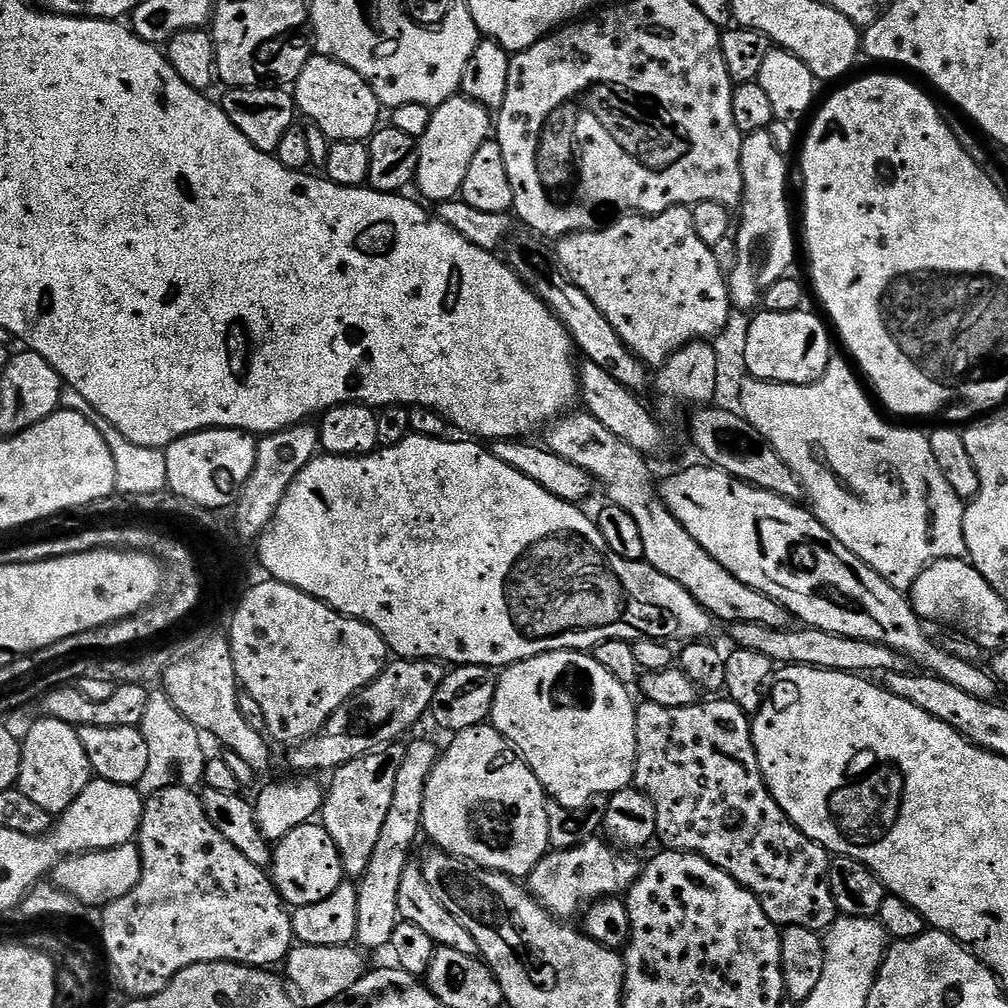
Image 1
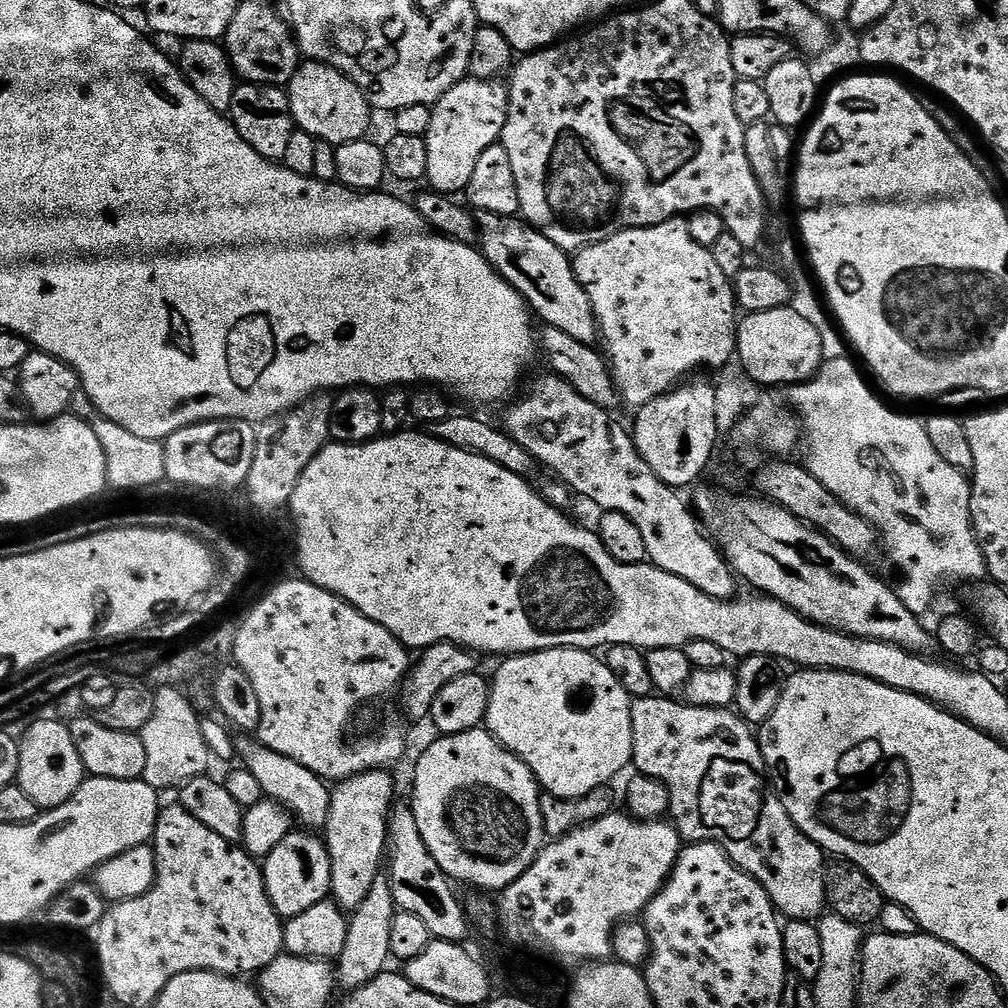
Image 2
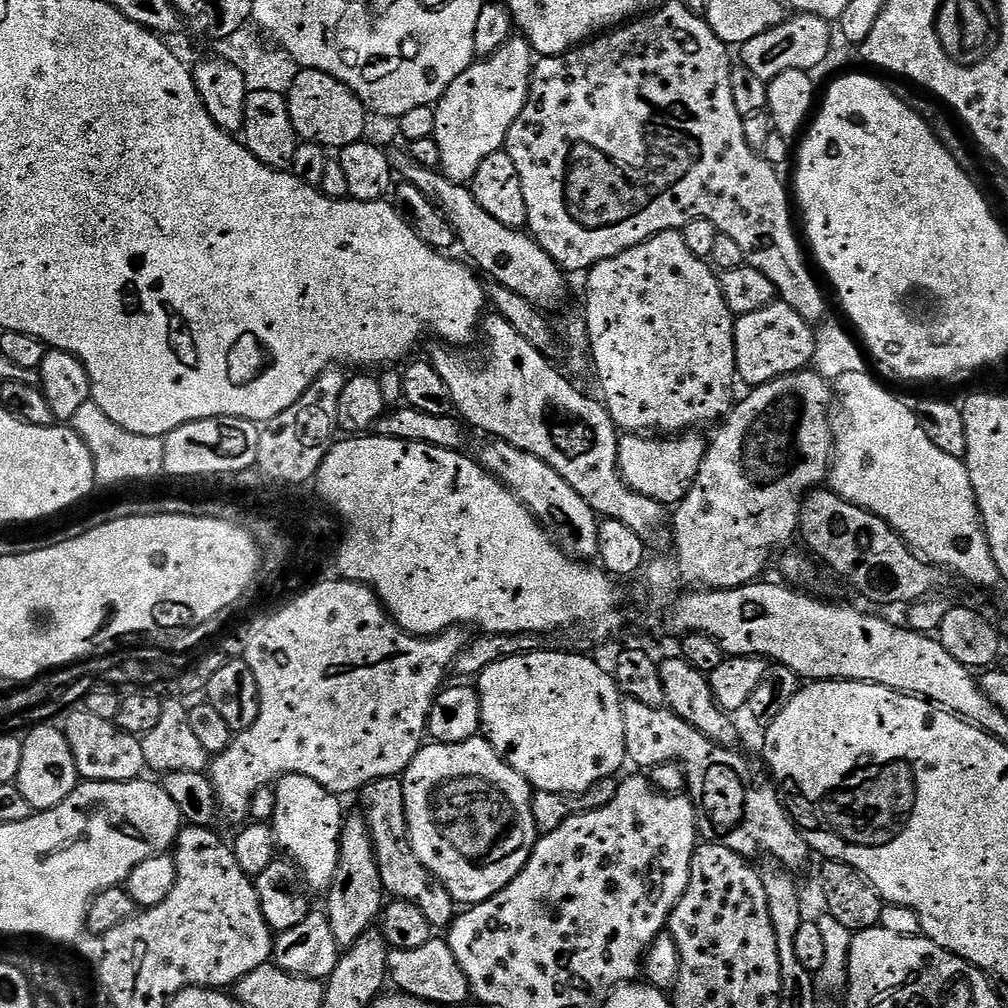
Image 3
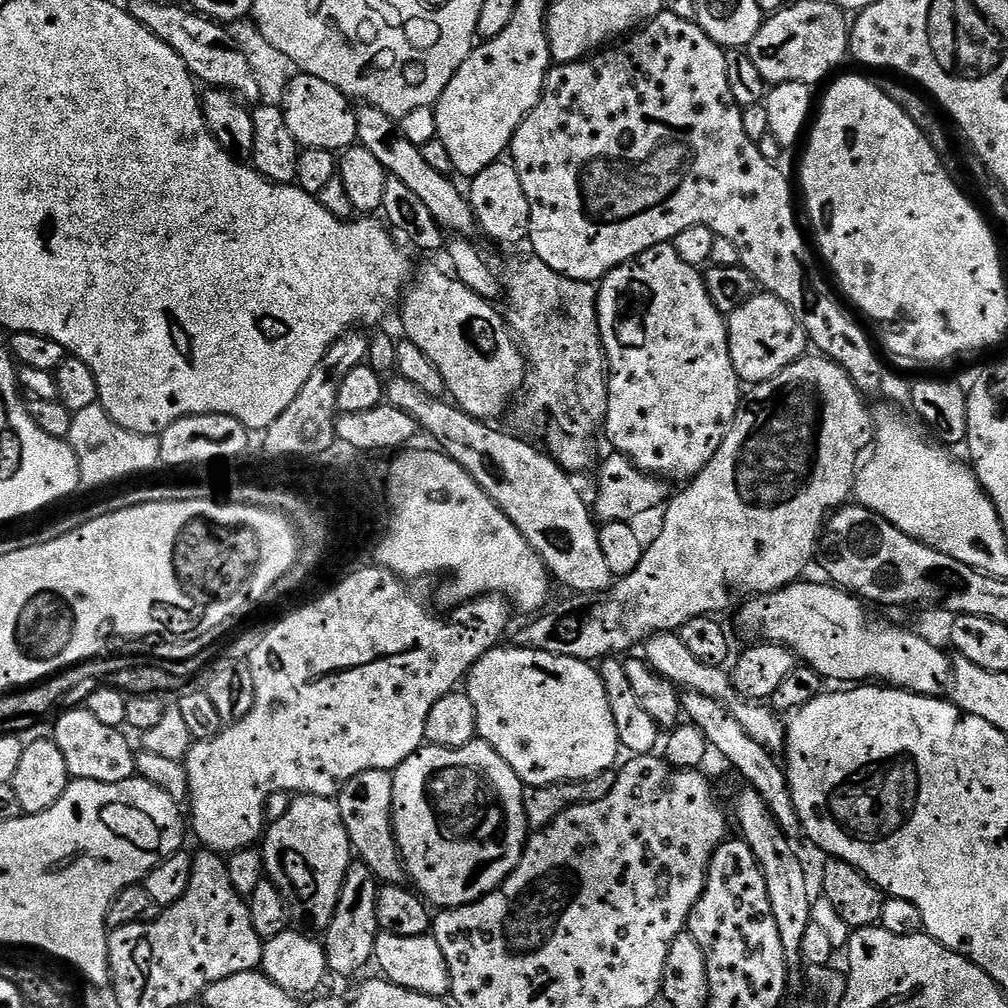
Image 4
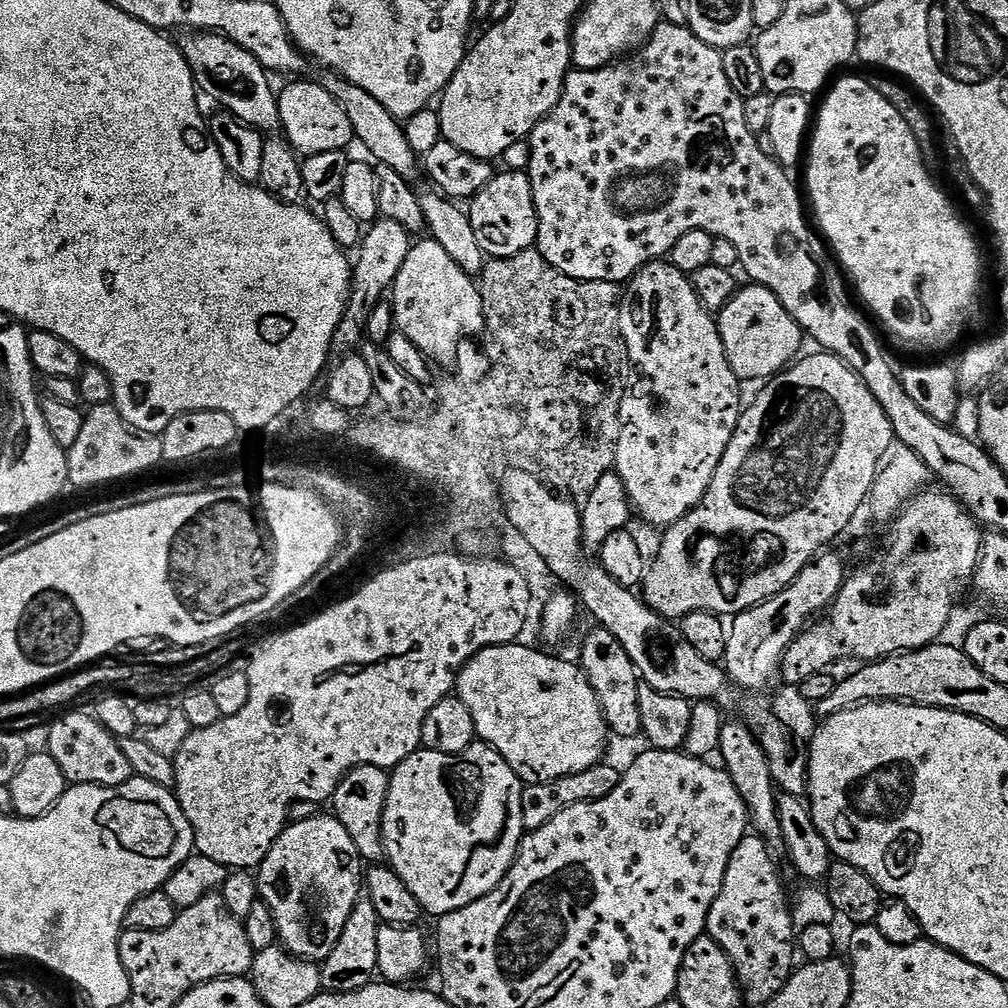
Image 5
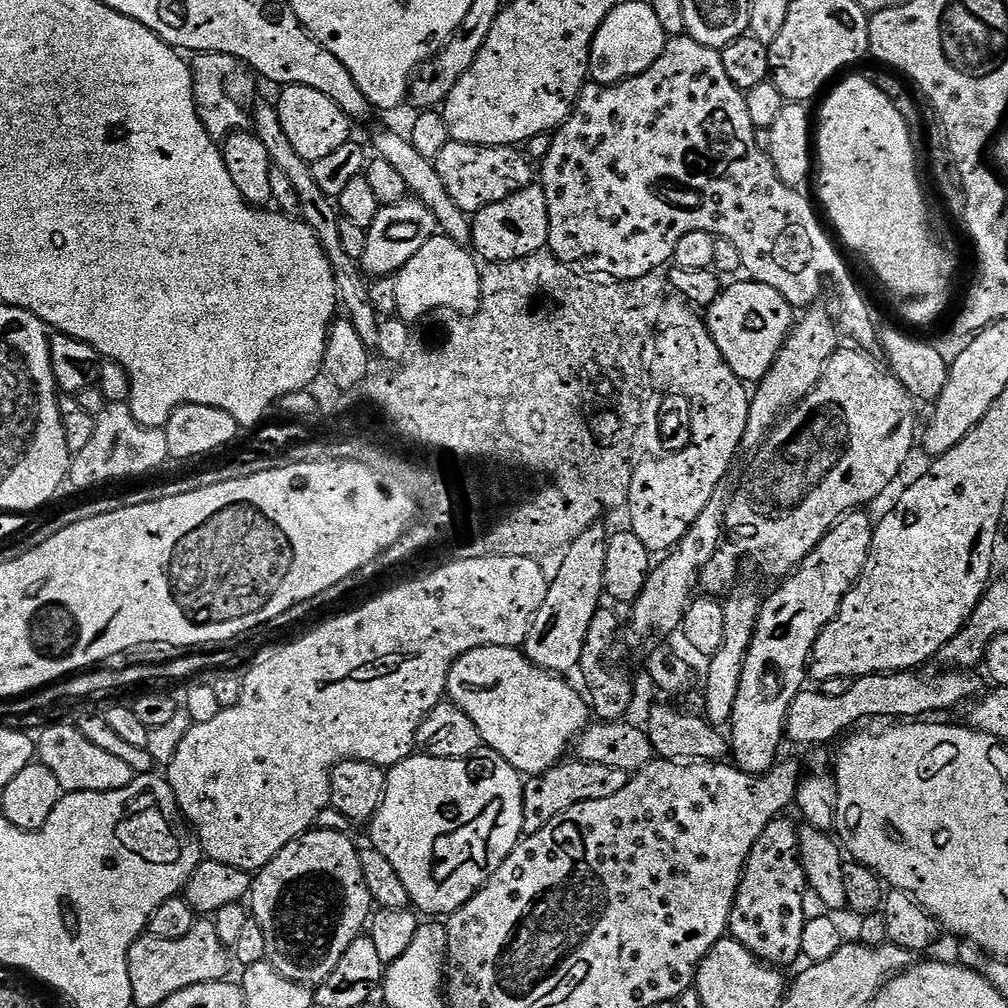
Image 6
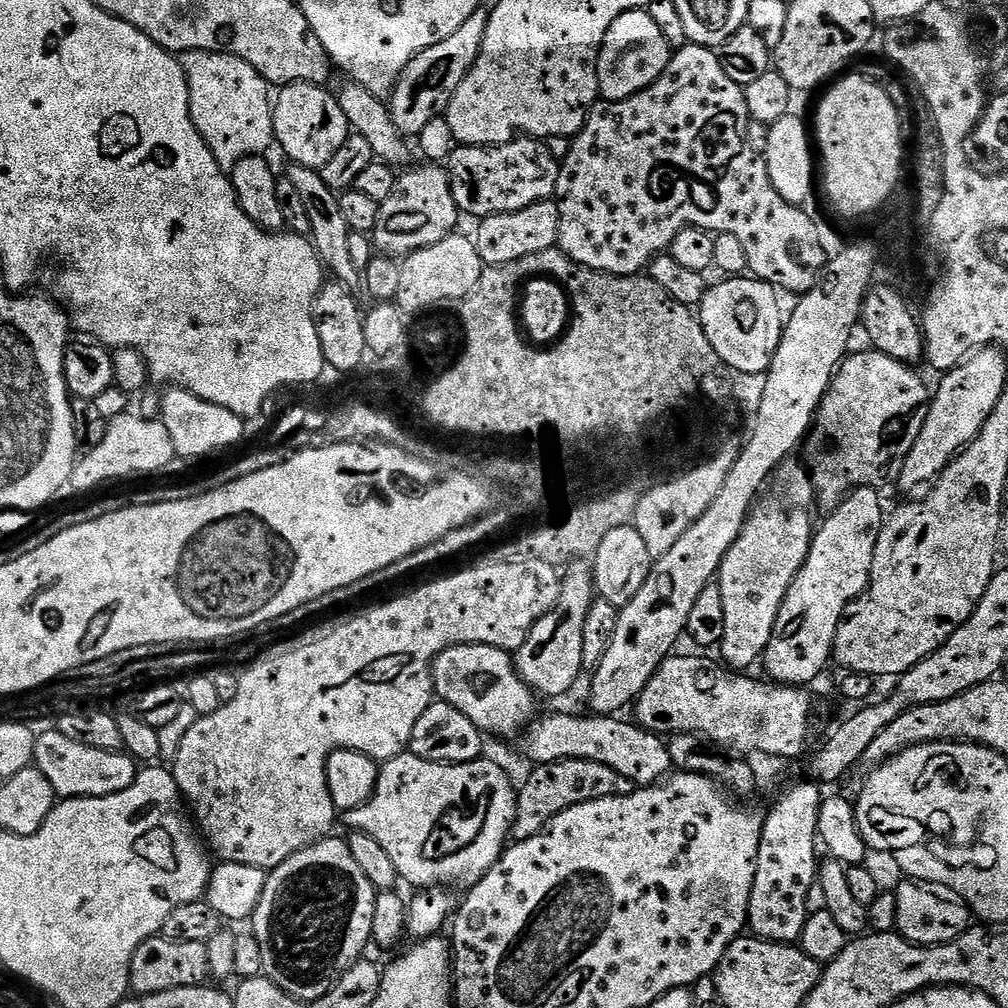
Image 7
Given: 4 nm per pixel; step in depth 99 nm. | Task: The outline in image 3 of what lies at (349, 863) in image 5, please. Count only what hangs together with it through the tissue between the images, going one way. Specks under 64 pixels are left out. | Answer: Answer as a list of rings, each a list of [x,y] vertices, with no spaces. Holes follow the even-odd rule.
[[[286,774],[274,784],[274,812],[270,821],[276,847],[295,864],[309,889],[326,890],[332,885],[336,869],[336,855],[340,849],[340,827],[344,825],[346,811],[341,797],[318,786],[306,774]]]

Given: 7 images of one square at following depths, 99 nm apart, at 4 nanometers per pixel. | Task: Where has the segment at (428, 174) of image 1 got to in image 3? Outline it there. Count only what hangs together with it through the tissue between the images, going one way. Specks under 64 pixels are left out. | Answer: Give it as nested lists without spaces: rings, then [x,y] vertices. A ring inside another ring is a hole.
[[[513,38],[497,48],[494,54],[477,59],[444,92],[444,95],[436,101],[436,121],[434,122],[434,137],[440,155],[439,171],[443,172],[447,180],[453,180],[459,184],[468,184],[474,178],[478,166],[482,166],[485,158],[490,154],[501,151],[506,142],[506,134],[510,134],[510,126],[518,114],[526,106],[528,97],[528,81],[532,79],[532,65],[534,53],[527,40]]]

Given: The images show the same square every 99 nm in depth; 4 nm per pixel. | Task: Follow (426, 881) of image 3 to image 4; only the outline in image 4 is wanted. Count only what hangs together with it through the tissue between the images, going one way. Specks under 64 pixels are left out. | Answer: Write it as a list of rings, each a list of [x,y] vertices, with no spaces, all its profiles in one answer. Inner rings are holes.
[[[366,770],[366,774],[358,774],[350,778],[341,788],[338,797],[342,822],[346,826],[346,834],[352,843],[352,851],[358,857],[359,863],[365,864],[375,874],[377,881],[384,884],[404,884],[406,873],[404,860],[400,857],[400,847],[396,845],[396,835],[392,825],[392,799],[394,798],[394,782],[392,772],[386,770]]]

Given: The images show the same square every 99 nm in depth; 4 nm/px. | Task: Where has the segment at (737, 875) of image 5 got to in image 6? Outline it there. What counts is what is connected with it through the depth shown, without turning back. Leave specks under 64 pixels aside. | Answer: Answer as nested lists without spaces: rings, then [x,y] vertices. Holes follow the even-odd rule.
[[[777,818],[762,830],[762,838],[754,842],[744,864],[744,873],[734,898],[734,906],[730,910],[728,932],[731,939],[738,941],[742,946],[752,949],[752,953],[765,964],[785,966],[801,959],[802,930],[804,929],[804,915],[802,914],[802,898],[806,888],[804,871],[800,865],[798,854],[798,828],[785,818]]]

